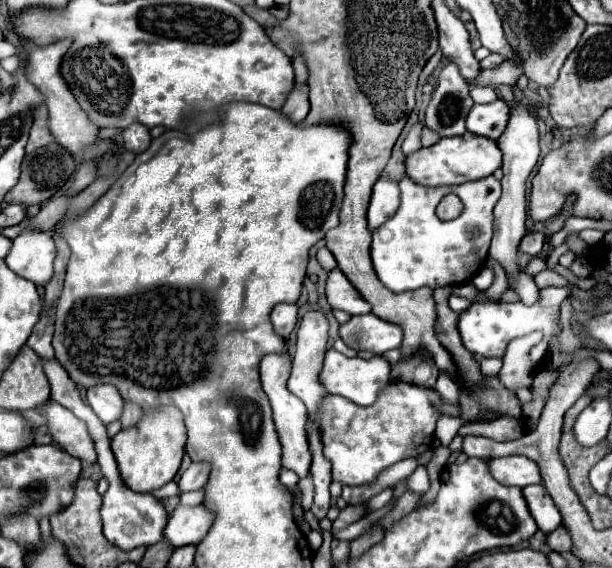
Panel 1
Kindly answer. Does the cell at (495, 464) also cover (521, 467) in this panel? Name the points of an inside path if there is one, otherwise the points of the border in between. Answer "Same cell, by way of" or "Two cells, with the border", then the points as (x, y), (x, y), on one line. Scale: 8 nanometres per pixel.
Same cell, by way of (509, 468)

